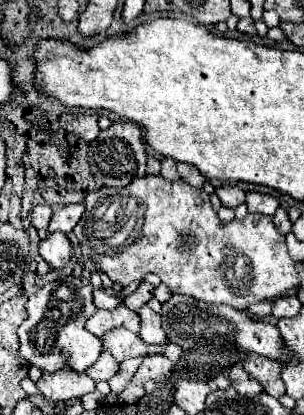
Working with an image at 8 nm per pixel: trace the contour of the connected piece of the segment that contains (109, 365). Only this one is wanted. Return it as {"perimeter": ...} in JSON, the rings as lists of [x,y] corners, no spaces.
{"perimeter":[[[101,353],[101,357],[87,369],[87,375],[93,381],[109,381],[115,373],[117,373],[117,361],[113,361],[113,357],[109,357],[109,353]]]}

